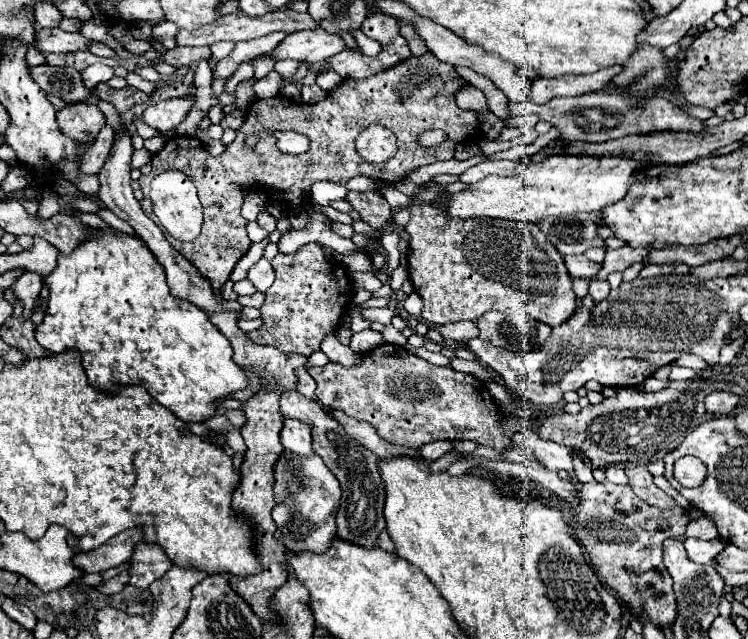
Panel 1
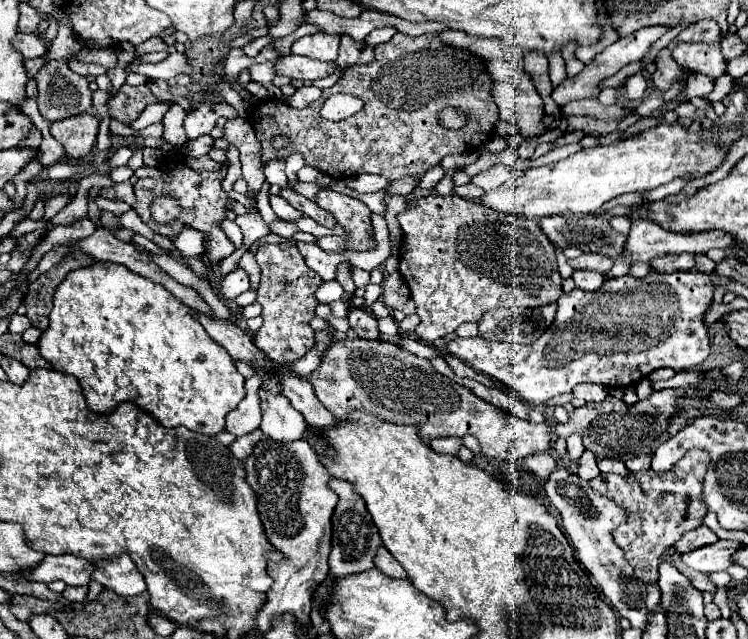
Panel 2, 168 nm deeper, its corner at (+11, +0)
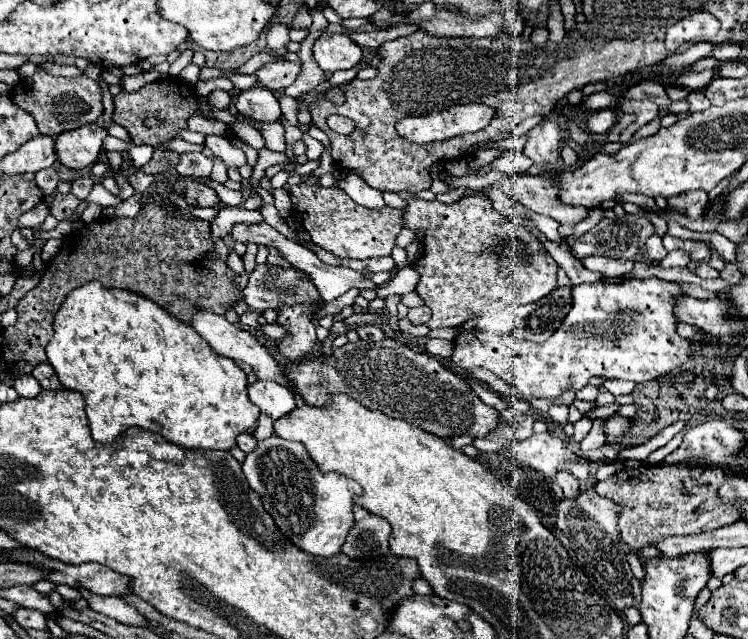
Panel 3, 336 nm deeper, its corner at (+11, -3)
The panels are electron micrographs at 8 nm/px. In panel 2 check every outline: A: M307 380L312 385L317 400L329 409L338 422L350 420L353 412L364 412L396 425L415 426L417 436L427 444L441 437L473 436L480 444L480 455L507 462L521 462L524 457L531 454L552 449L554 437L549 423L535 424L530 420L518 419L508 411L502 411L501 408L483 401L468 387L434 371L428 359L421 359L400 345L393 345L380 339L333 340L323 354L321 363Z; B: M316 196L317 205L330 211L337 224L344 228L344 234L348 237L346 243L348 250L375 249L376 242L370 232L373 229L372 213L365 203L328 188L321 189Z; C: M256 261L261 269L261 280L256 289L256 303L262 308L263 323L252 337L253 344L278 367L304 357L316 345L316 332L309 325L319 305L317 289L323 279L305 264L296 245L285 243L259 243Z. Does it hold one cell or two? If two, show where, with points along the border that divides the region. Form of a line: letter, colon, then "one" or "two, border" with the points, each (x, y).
A: one
B: one
C: one

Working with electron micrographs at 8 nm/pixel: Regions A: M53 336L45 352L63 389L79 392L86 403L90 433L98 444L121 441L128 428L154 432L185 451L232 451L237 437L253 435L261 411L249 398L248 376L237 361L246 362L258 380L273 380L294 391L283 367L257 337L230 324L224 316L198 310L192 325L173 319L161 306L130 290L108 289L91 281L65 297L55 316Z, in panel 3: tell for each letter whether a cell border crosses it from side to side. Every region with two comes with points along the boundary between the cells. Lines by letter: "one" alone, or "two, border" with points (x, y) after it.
A: two, border (192, 325), (192, 328), (215, 351), (236, 361)

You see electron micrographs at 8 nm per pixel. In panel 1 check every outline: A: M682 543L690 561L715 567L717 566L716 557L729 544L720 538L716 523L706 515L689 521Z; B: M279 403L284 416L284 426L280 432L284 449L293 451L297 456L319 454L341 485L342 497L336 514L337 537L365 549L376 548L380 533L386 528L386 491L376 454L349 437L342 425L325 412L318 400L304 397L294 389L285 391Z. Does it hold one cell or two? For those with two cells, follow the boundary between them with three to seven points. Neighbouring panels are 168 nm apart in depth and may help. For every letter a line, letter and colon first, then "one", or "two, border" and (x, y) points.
A: two, border (683, 538), (694, 537), (704, 540), (719, 538)
B: two, border (284, 416), (290, 416), (306, 422), (310, 426), (311, 447), (314, 453)

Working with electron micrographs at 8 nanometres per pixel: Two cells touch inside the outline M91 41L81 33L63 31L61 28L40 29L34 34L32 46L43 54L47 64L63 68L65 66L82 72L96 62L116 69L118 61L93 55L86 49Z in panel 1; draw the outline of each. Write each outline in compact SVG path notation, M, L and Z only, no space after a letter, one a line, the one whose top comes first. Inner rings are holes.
M45 28L34 34L31 45L43 54L86 50L90 43L81 33L67 32L61 28Z
M87 50L73 51L69 53L43 53L43 57L45 57L47 64L53 67L63 68L67 66L80 72L94 65L96 62L103 63L103 65L106 65L107 67L112 67L112 69L119 67L118 61L109 59L109 57L97 57L97 55L93 55Z

